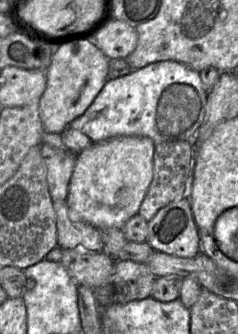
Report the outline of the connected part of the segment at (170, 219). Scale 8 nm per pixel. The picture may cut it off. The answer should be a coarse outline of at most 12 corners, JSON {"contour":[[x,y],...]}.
{"contour":[[188,197],[148,222],[155,251],[191,258],[200,236]]}

